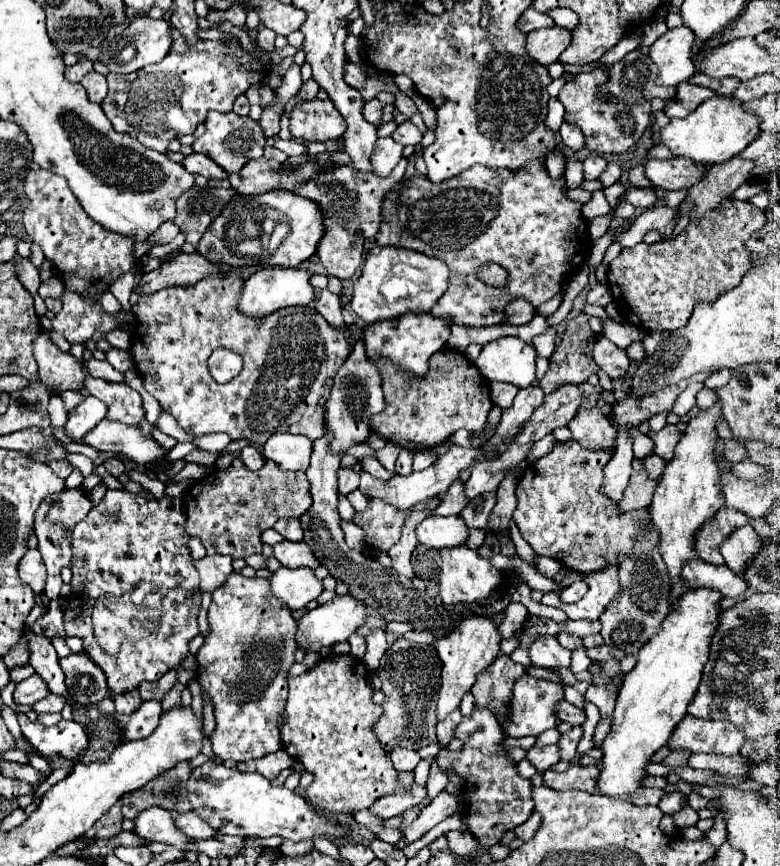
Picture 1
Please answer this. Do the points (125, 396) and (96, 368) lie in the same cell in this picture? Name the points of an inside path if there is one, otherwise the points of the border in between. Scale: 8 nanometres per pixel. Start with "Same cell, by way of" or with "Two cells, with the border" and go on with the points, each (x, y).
Two cells, with the border (84, 366), (87, 368), (88, 374), (93, 375), (93, 377), (104, 379), (105, 381), (114, 383), (115, 385), (117, 383), (126, 383)

